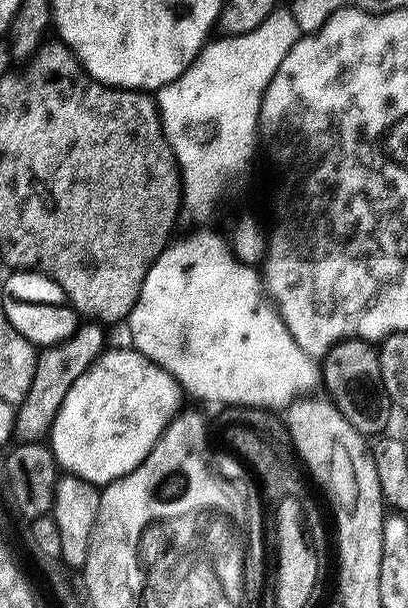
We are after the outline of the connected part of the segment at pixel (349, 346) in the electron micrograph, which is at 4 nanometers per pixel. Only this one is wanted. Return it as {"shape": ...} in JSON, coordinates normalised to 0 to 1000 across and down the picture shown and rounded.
{"shape":[[[853,554],[828,561],[784,594],[784,627],[799,632],[797,645],[838,679],[850,701],[877,712],[934,714],[956,692],[961,661],[931,617],[926,574],[904,561]]]}

